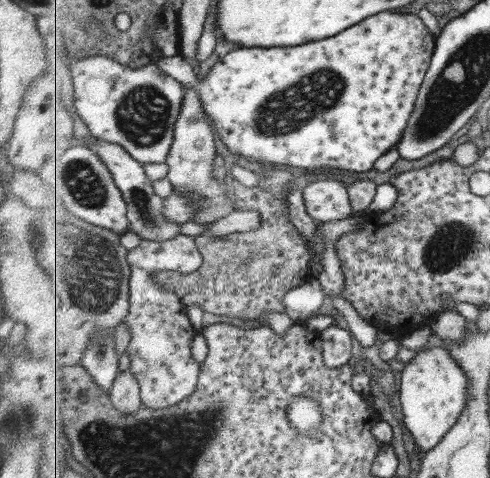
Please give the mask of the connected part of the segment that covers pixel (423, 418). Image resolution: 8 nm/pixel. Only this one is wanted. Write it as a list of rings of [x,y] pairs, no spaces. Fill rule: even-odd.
[[[445,346],[424,348],[417,353],[413,360],[406,363],[400,377],[399,406],[402,408],[402,426],[411,434],[415,445],[426,453],[436,448],[444,436],[458,423],[461,413],[468,403],[470,380],[460,364],[450,355]]]

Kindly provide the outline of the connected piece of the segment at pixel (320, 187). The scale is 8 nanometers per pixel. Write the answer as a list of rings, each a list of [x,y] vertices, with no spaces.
[[[319,180],[303,189],[307,214],[316,223],[346,219],[354,209],[347,186],[337,180]]]

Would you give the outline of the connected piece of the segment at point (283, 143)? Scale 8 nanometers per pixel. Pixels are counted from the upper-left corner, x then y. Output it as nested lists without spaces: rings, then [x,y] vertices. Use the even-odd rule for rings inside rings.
[[[390,11],[380,12],[379,15],[370,16],[362,20],[359,24],[348,28],[339,35],[326,38],[320,41],[311,41],[299,46],[284,47],[253,47],[237,48],[228,52],[221,61],[211,67],[211,70],[204,78],[198,78],[191,69],[191,64],[181,54],[174,57],[162,56],[159,59],[159,68],[164,69],[169,76],[176,78],[181,84],[193,87],[204,102],[206,115],[213,120],[213,124],[220,136],[220,140],[229,148],[235,156],[241,155],[249,161],[259,164],[271,163],[284,168],[333,168],[351,172],[367,172],[373,170],[375,162],[389,152],[391,148],[397,147],[401,139],[404,138],[405,130],[408,128],[409,119],[412,118],[416,107],[417,97],[419,96],[424,78],[428,74],[434,52],[436,51],[436,36],[429,32],[425,22],[419,16],[411,13],[401,14]]]

